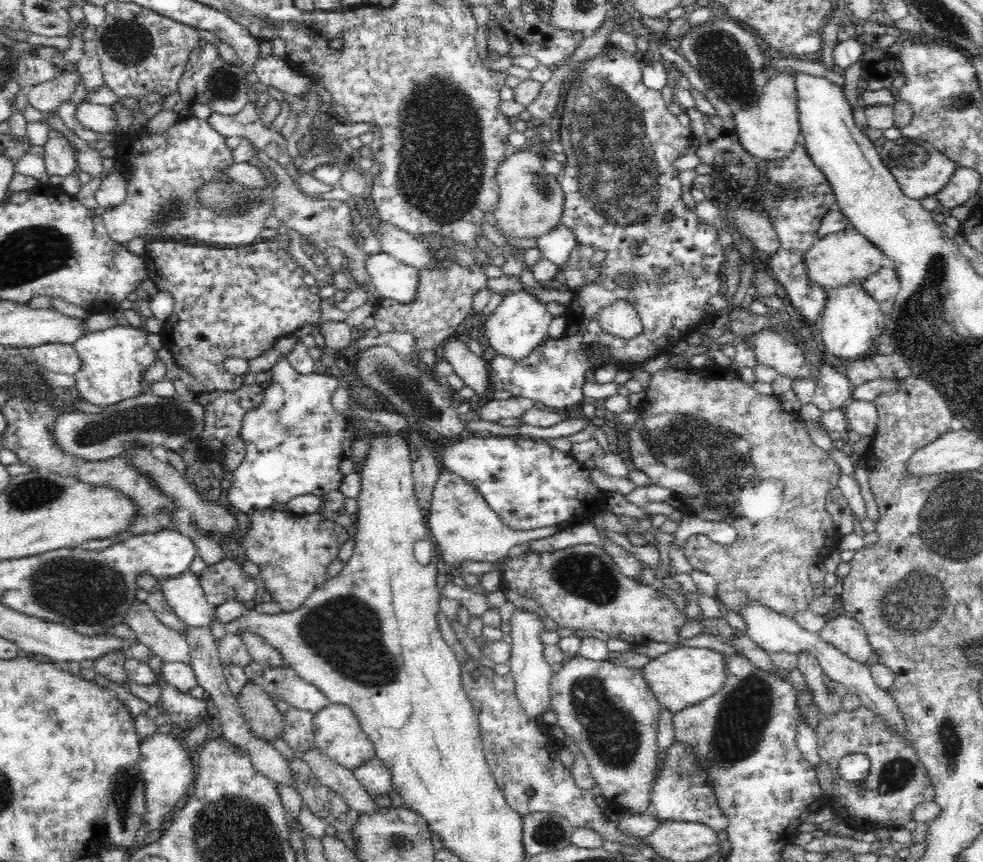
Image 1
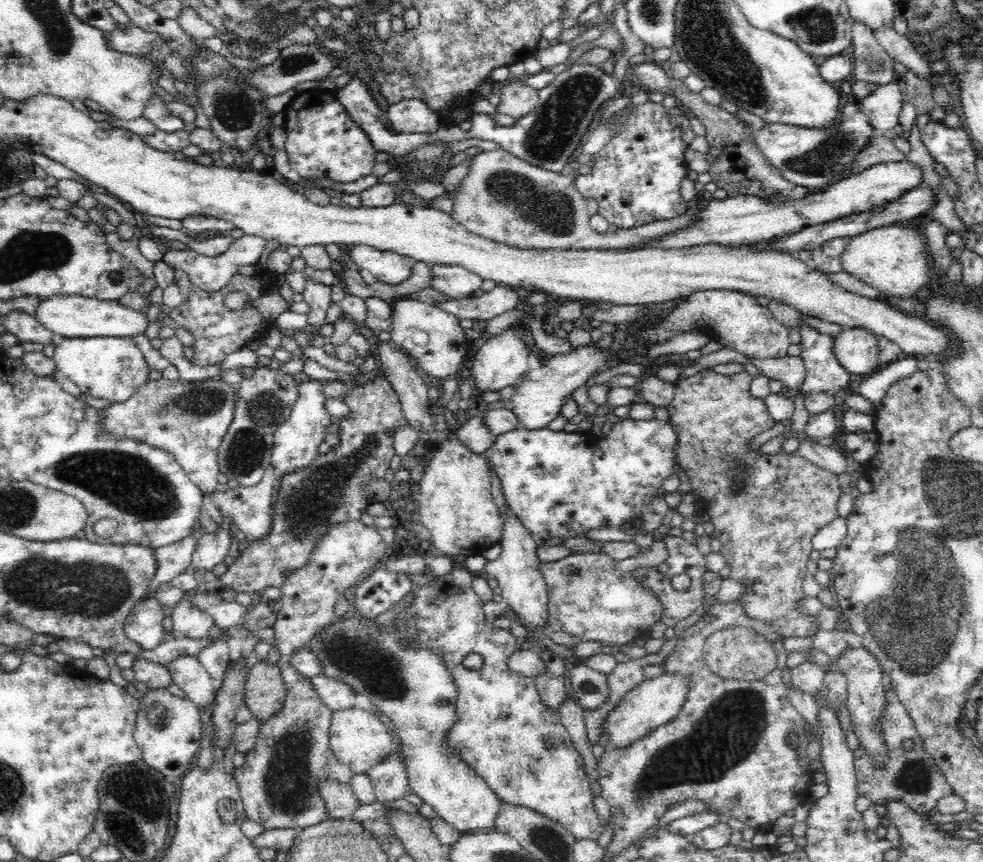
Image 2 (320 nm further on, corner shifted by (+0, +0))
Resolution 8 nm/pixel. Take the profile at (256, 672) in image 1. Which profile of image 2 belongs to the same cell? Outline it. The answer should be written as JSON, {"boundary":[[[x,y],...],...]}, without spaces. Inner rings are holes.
{"boundary":[[[322,674],[312,676],[309,680],[320,701],[331,711],[348,710],[350,707],[359,705],[357,695],[348,684],[334,678],[326,678]]]}

